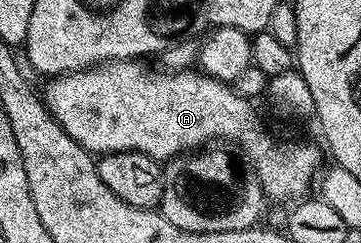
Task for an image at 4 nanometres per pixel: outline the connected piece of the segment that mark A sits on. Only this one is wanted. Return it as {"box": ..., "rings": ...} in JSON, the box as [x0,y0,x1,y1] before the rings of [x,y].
{"box":[43,59,322,201],"rings":[[[119,59],[98,63],[97,66],[87,67],[84,71],[68,71],[65,75],[50,78],[49,88],[43,91],[44,104],[55,121],[75,142],[98,156],[110,155],[116,151],[139,151],[152,159],[168,161],[218,141],[224,141],[226,144],[238,143],[245,150],[245,155],[257,174],[254,175],[256,182],[261,184],[262,191],[270,200],[300,201],[310,194],[309,186],[312,185],[313,178],[315,183],[322,170],[320,146],[317,148],[305,139],[276,139],[261,124],[261,119],[253,108],[254,100],[243,98],[233,85],[223,82],[222,79],[212,79],[197,69],[171,72],[156,66],[148,67],[145,63],[148,62]]]}

